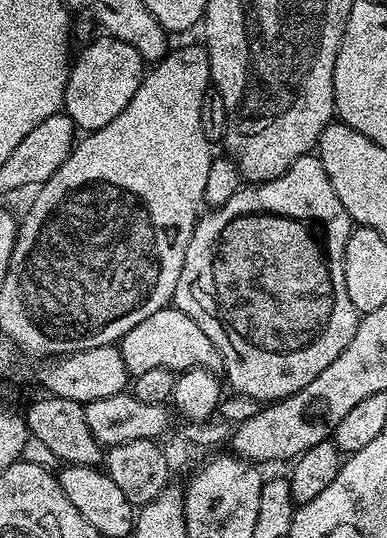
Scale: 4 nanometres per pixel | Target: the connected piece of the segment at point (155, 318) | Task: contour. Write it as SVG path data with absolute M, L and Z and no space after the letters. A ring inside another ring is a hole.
M174 306L157 310L157 314L149 314L145 322L137 322L137 326L133 326L133 330L129 330L118 341L117 347L121 358L125 358L125 366L132 377L154 368L167 368L178 374L190 368L215 370L221 364L219 351L213 346L213 342L209 342L205 330L201 330L201 326L197 326L197 322L189 318L189 314Z

